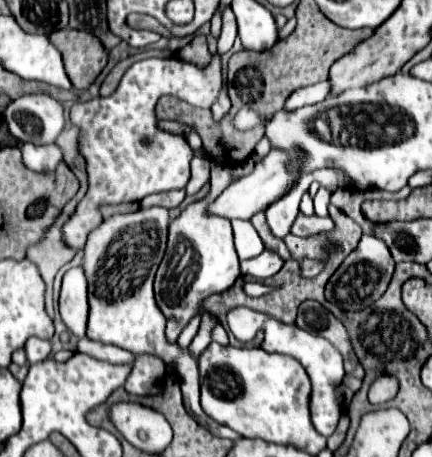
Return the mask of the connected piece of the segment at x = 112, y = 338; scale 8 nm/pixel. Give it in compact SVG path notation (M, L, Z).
M154 205L126 215L112 215L104 219L96 229L90 231L88 243L84 247L84 263L82 263L88 279L88 303L90 303L86 337L92 341L122 347L126 351L132 351L134 355L154 353L162 357L166 363L174 361L176 369L168 367L168 373L177 371L177 376L184 383L180 384L180 388L186 411L216 437L236 439L240 437L238 433L212 421L202 411L200 399L198 399L200 383L198 383L196 359L188 351L180 351L176 345L170 345L164 337L164 315L156 305L156 299L152 293L152 281L166 249L168 223L170 223L168 209Z

